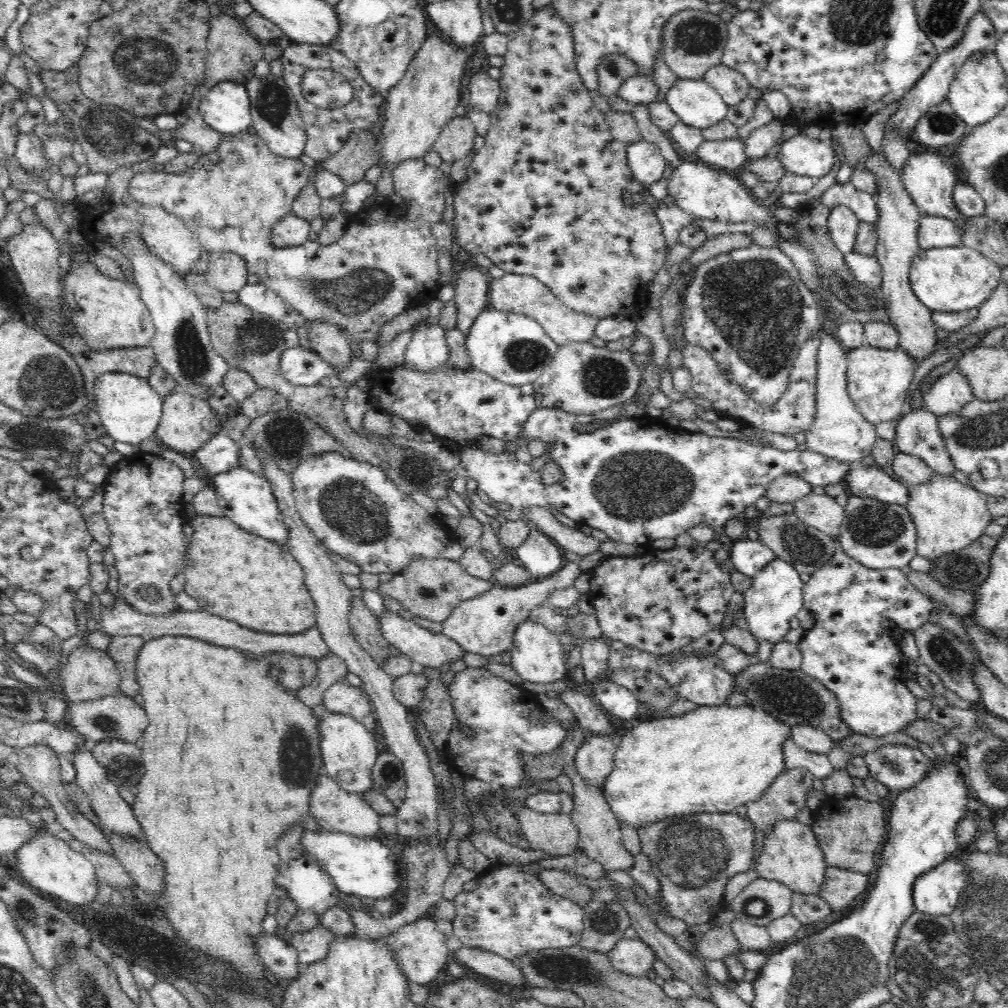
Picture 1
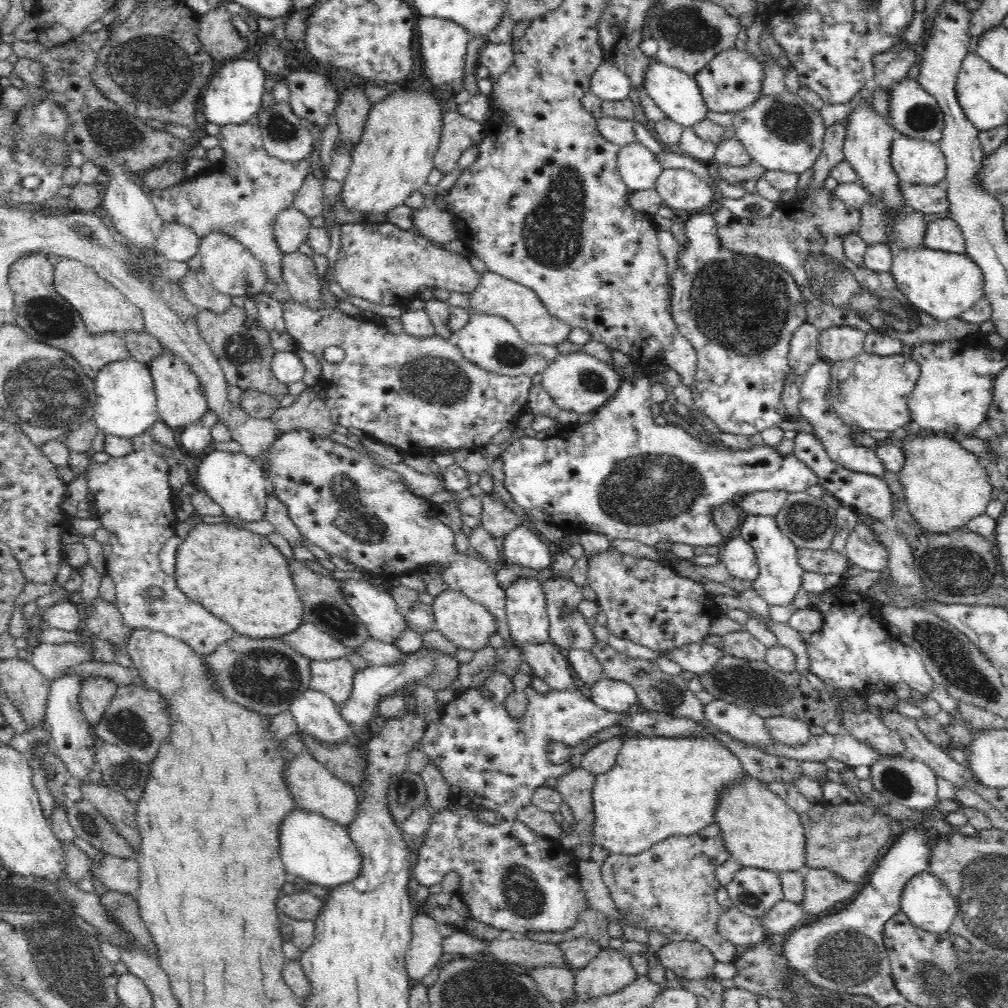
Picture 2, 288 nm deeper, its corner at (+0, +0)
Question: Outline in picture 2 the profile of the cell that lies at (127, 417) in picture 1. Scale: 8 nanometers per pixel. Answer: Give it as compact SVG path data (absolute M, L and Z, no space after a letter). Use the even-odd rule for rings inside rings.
M126 358L126 360L116 360L106 364L94 378L96 384L96 406L90 418L96 422L98 430L106 436L120 436L120 438L132 438L142 432L148 432L160 412L158 412L158 396L156 396L156 386L154 386L154 376L148 364L136 360L136 358Z

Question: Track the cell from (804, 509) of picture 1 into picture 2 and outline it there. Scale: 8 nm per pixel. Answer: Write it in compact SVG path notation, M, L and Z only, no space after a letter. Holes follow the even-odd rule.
M792 492L788 496L786 506L778 512L776 522L780 526L780 532L796 544L796 548L808 548L808 550L832 550L832 542L836 536L836 524L838 524L838 514L836 510L828 508L824 500L816 500L812 496L808 496L806 492Z

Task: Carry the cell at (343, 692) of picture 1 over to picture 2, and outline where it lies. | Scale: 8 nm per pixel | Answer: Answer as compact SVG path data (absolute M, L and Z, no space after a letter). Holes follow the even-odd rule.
M348 658L338 660L312 660L310 662L310 688L324 692L336 704L344 704L354 688L356 668Z

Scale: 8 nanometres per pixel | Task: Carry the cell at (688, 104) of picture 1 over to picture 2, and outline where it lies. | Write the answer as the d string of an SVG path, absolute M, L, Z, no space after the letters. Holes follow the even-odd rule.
M652 58L646 66L644 72L644 94L650 96L664 112L670 120L682 124L684 128L692 128L696 122L706 120L708 108L702 100L698 82L694 76L688 76L686 72L682 72L680 68L672 68L668 64L662 64L658 58Z

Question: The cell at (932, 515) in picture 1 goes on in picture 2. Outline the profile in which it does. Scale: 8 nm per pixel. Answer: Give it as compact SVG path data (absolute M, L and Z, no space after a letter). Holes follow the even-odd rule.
M918 428L900 442L904 454L904 468L900 470L900 482L914 520L926 532L950 532L964 528L972 518L982 516L986 504L992 498L994 486L990 484L984 460L966 450L958 440L936 434L922 434Z

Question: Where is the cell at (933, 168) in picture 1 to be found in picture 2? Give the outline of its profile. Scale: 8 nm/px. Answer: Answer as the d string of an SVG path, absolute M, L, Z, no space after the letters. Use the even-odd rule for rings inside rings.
M896 132L890 152L892 168L900 182L940 184L948 176L948 162L940 142L914 140Z

